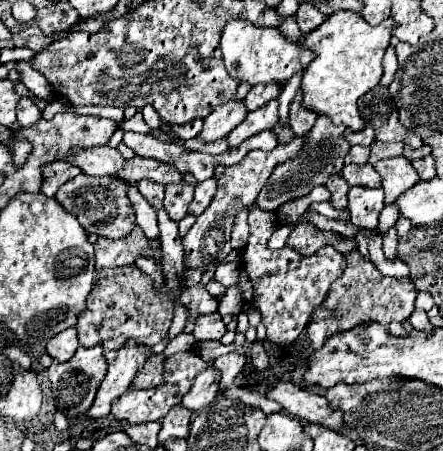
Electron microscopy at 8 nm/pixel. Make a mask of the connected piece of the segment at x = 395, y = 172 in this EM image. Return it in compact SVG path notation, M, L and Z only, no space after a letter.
M394 157L394 159L384 159L374 165L374 169L382 177L382 189L386 193L384 203L396 203L396 199L408 191L412 185L420 181L418 173L414 171L412 163L406 157Z

